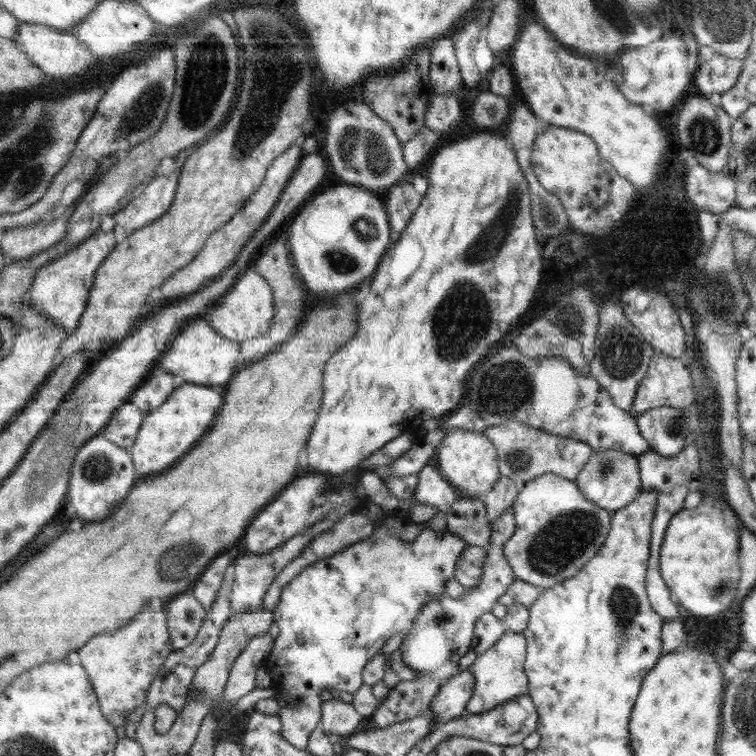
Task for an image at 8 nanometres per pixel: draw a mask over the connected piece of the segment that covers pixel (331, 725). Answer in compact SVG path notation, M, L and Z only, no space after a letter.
M331 698L322 702L320 726L329 736L350 736L363 717L351 706L348 698Z

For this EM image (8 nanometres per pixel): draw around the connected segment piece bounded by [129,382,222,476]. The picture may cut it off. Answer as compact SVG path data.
M185 382L175 388L164 403L144 417L136 440L129 448L132 462L140 476L152 472L158 474L172 466L208 430L218 414L218 408L222 406L222 396L214 390L216 389L206 385Z

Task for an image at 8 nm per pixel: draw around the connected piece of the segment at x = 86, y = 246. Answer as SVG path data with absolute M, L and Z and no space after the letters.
M113 230L95 232L82 241L82 244L78 244L74 250L68 250L66 256L58 256L58 260L50 260L34 274L28 303L56 321L60 327L66 329L67 333L73 333L78 328L80 316L85 314L90 290L94 288L94 274L116 245Z

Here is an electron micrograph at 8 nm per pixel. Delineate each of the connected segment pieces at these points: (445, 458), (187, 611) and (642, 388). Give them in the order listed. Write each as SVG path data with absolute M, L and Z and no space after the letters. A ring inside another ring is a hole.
M450 427L446 437L438 443L436 452L441 474L456 488L458 494L482 498L499 478L498 451L482 431Z
M189 591L174 595L166 602L168 611L168 633L175 650L195 642L206 610Z
M655 352L649 362L644 378L638 385L636 396L632 403L634 418L652 408L669 406L685 409L692 402L694 402L692 378L687 364L682 363L680 358L672 358L660 352Z

